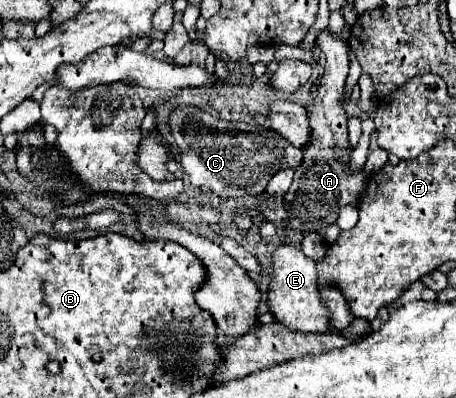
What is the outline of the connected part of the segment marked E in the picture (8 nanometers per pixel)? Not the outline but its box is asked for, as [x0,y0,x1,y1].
[267,245,329,333]

